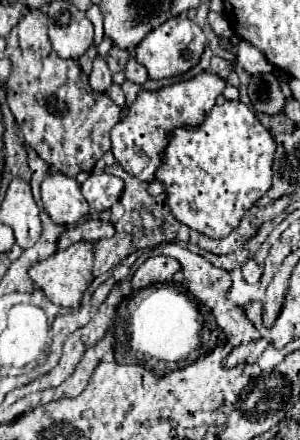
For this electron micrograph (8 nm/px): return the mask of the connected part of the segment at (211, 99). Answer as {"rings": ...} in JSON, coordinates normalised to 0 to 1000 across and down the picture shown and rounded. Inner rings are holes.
{"rings":[[[677,161],[643,180],[590,184],[577,193],[523,202],[523,207],[470,207],[457,216],[450,234],[403,266],[403,275],[370,293],[370,325],[377,325],[370,343],[390,361],[390,370],[443,402],[457,402],[470,411],[510,411],[517,389],[537,375],[543,343],[557,334],[557,302],[603,284],[623,284],[623,289],[670,284],[683,261],[717,239],[723,216],[743,211],[750,193],[757,189],[730,170]],[[450,348],[483,361],[483,375],[470,380],[470,389],[457,398],[450,398]]]}

